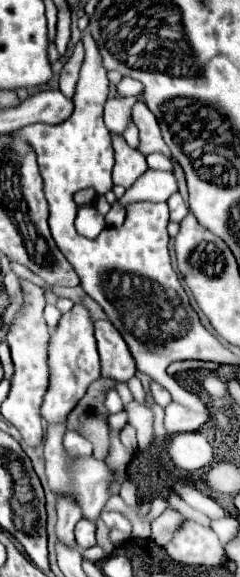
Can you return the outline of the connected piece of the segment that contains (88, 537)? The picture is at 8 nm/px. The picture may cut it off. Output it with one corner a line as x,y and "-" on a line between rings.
85,518
79,520
75,526
75,540
81,550
95,546
95,522
85,520

